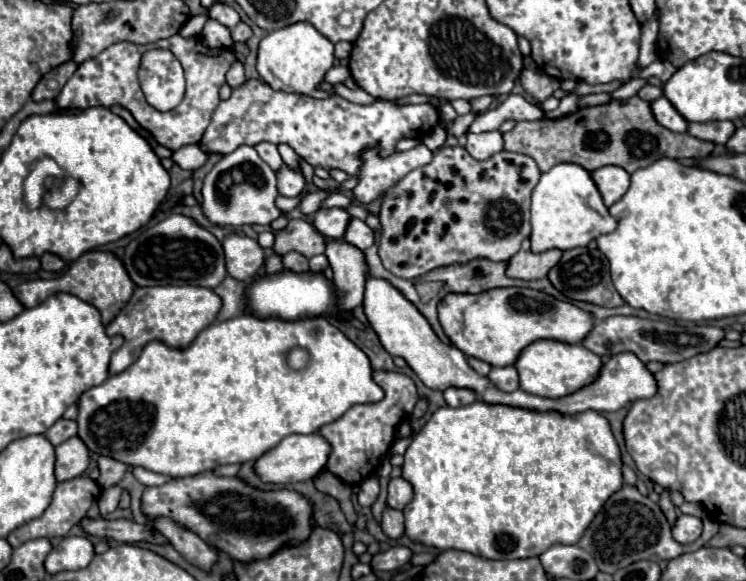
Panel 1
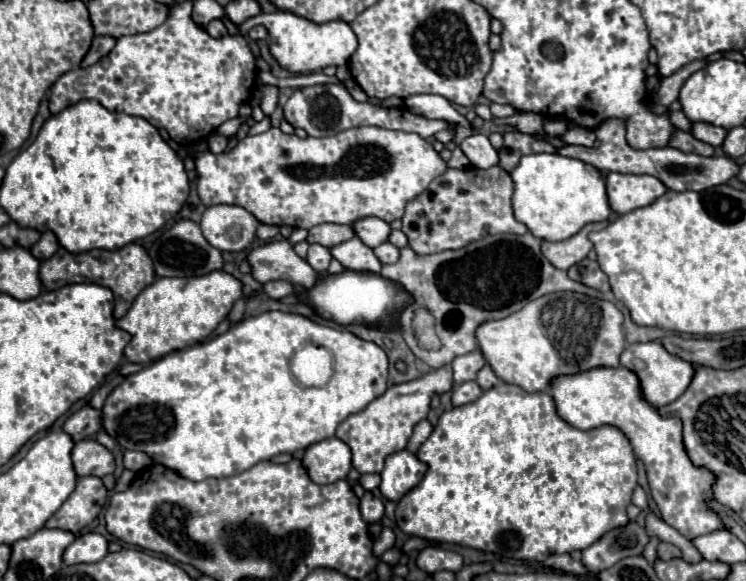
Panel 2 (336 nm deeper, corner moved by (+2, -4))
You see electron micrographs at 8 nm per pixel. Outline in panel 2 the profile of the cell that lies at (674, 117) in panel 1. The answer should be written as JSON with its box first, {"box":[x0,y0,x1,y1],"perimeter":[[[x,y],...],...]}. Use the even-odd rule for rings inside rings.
{"box":[692,122,728,146],"perimeter":[[[696,122],[694,128],[692,128],[692,134],[706,142],[706,144],[712,144],[712,146],[722,146],[728,130],[726,128],[718,128],[718,126],[712,126],[712,124],[704,124],[704,122]]]}

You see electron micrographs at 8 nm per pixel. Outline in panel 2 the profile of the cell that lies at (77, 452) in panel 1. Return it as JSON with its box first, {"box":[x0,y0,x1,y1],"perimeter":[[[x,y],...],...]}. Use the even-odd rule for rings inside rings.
{"box":[72,440,116,476],"perimeter":[[[80,440],[72,450],[72,460],[78,476],[106,476],[112,474],[116,464],[112,452],[96,440]]]}

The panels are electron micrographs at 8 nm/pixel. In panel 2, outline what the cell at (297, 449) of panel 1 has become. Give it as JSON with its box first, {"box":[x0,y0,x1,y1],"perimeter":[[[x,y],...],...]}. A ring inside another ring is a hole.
{"box":[304,438,352,484],"perimeter":[[[328,438],[306,448],[304,466],[316,484],[332,484],[348,476],[352,468],[350,446],[340,438]]]}

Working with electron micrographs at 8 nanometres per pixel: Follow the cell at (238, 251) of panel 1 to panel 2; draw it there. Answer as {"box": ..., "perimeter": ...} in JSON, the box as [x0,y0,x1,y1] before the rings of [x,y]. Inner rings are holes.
{"box":[246,240,320,288],"perimeter":[[[286,240],[254,248],[246,258],[252,264],[252,276],[262,284],[270,280],[286,280],[290,284],[312,288],[320,280],[320,274],[300,258]]]}

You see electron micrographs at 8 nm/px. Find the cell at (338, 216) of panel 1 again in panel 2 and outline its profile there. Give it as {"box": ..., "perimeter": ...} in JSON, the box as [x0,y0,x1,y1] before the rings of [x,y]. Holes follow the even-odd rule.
{"box":[352,218,392,248],"perimeter":[[[370,218],[370,220],[358,220],[358,224],[352,224],[356,236],[370,248],[376,248],[384,242],[388,242],[388,236],[392,232],[390,224],[378,218]]]}

